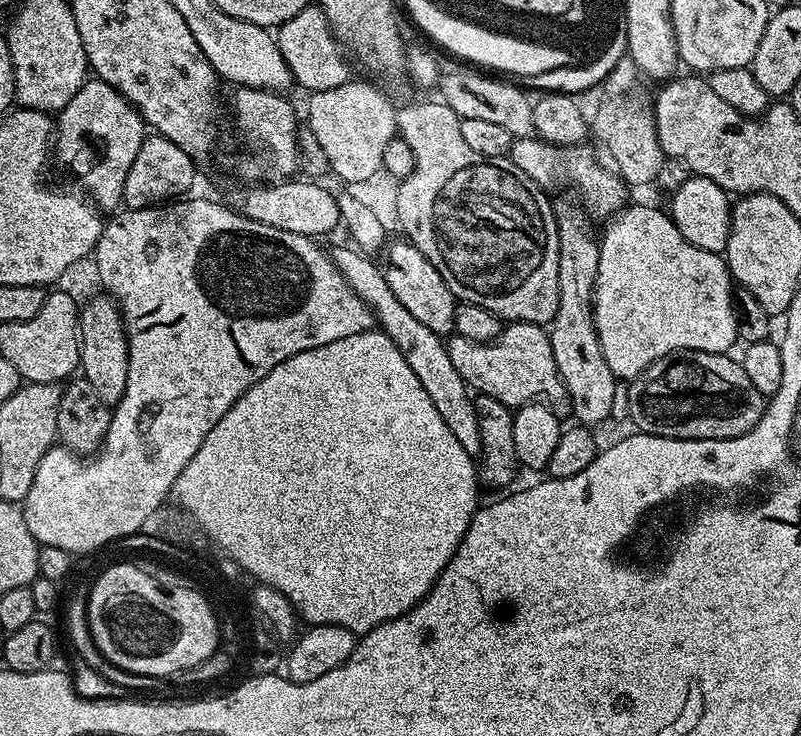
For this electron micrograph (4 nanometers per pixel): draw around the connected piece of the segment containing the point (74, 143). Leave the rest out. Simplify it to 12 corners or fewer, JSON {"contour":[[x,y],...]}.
{"contour":[[88,78],[54,120],[55,153],[100,210],[121,207],[139,110]]}

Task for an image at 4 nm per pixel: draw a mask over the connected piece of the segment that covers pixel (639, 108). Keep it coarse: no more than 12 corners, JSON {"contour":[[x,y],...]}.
{"contour":[[625,54],[590,132],[625,185],[666,165],[642,73]]}

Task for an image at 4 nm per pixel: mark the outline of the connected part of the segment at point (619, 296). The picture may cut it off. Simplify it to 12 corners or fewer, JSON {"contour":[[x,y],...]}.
{"contour":[[647,202],[599,237],[592,317],[620,382],[738,340],[725,257]]}

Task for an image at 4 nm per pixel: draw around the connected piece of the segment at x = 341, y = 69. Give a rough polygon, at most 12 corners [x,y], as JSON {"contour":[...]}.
{"contour":[[318,6],[278,28],[282,58],[309,93],[350,72]]}

